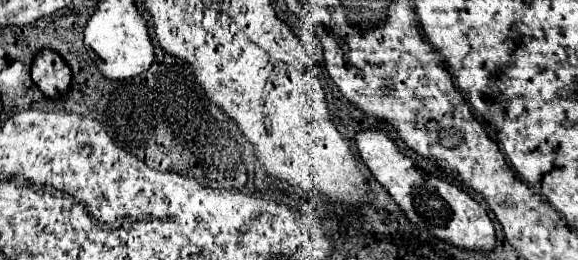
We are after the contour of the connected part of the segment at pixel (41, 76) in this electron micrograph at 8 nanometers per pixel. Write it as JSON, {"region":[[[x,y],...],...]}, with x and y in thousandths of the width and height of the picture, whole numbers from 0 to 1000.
{"region":[[[71,192],[67,208],[61,208],[54,300],[74,346],[78,369],[99,377],[119,354],[123,269],[116,238],[102,223],[102,208],[95,208],[95,192]]]}

